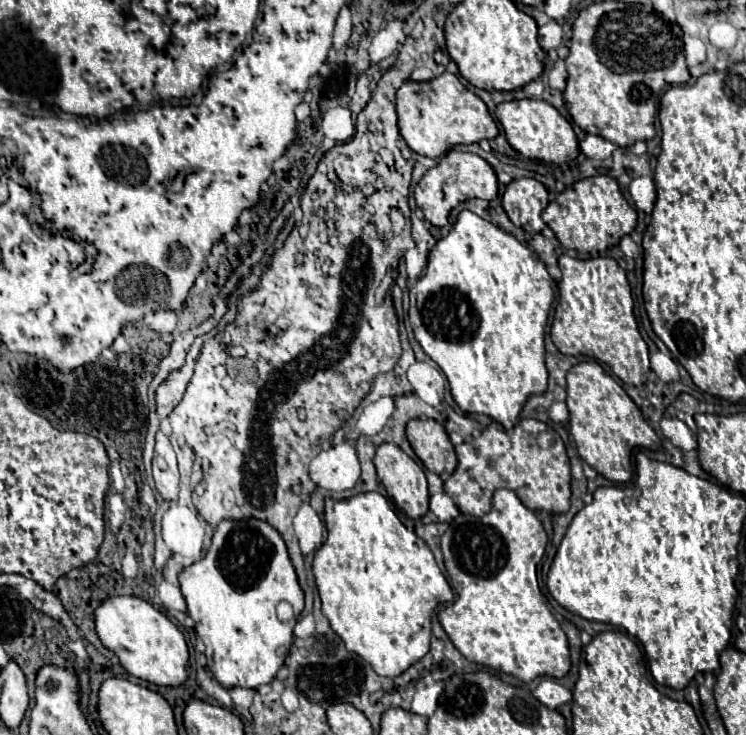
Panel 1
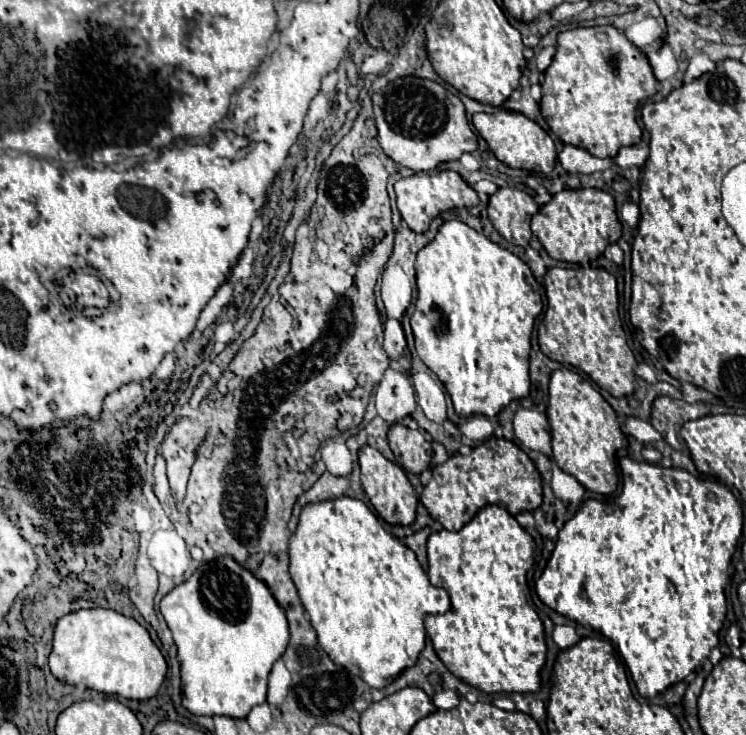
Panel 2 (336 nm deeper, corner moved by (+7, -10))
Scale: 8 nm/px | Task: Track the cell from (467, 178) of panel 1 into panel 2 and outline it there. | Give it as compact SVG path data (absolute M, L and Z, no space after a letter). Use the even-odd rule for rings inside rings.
M441 170L441 172L435 172L435 174L421 172L421 174L413 174L409 178L401 178L395 184L395 194L397 194L397 208L403 216L403 220L417 234L425 232L429 228L431 220L439 212L445 212L445 210L451 210L451 208L461 208L461 206L471 208L471 206L479 204L477 192L453 170Z

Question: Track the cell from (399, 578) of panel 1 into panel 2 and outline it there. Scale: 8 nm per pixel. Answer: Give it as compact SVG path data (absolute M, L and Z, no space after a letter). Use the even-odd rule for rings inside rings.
M343 496L343 498L335 498L335 500L325 500L325 502L317 502L317 504L307 504L301 512L301 518L299 518L299 526L297 530L293 532L291 536L291 542L289 542L289 572L291 572L291 578L293 578L293 584L297 586L297 592L301 596L301 602L305 606L305 610L309 612L311 616L311 624L317 632L317 638L319 638L319 646L329 654L329 658L343 666L345 670L353 672L355 676L361 676L369 686L373 688L383 688L387 684L391 684L403 670L411 668L419 654L423 652L425 648L425 626L423 626L423 620L425 616L429 614L445 614L449 608L451 608L451 602L449 602L449 594L443 590L443 588L437 588L429 582L425 570L421 568L421 564L417 562L417 556L413 550L409 550L405 544L401 544L401 541L395 536L391 536L379 522L379 518L369 510L369 506L363 502L363 500L357 500L357 498L349 498L349 496Z

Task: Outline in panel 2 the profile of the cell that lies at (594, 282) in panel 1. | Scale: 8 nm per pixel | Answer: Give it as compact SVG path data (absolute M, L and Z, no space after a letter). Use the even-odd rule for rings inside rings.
M599 267L549 268L545 292L547 312L537 328L541 352L551 360L583 370L599 388L615 398L632 395L636 389L635 356L627 346L619 320L615 278Z

